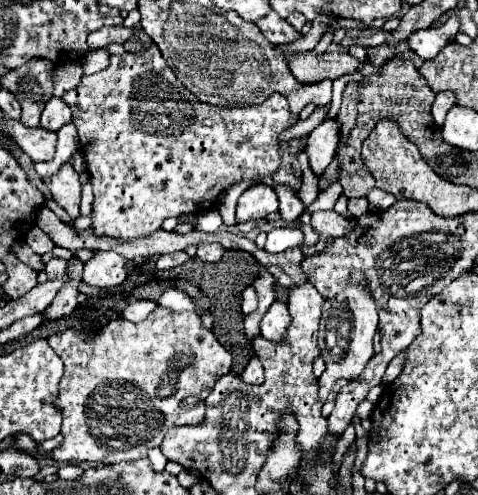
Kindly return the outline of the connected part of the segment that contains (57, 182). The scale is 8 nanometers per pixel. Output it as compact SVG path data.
M70 162L64 164L56 176L44 178L44 182L58 206L62 206L72 218L80 216L80 176Z

